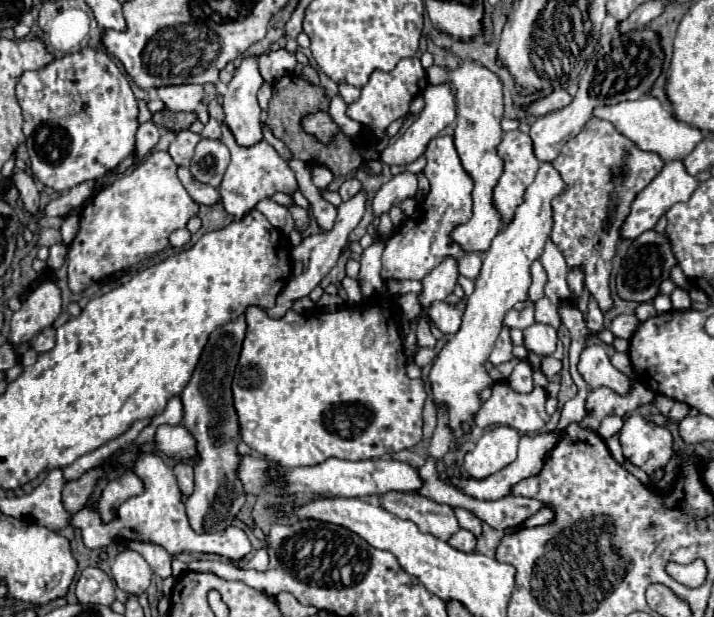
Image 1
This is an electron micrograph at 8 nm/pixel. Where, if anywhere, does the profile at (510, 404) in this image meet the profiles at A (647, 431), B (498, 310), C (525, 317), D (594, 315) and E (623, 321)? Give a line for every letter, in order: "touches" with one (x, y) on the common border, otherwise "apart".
A: apart
B: touches (477, 412)
C: apart
D: apart
E: apart

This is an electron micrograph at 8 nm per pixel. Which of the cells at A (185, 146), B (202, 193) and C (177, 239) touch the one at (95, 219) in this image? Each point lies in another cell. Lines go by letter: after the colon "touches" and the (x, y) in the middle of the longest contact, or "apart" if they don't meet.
A: touches (173, 159)
B: touches (185, 188)
C: touches (172, 232)

